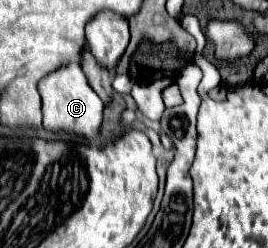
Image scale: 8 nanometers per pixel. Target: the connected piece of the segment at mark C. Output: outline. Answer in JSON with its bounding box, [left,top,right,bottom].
[40,63,104,139]

